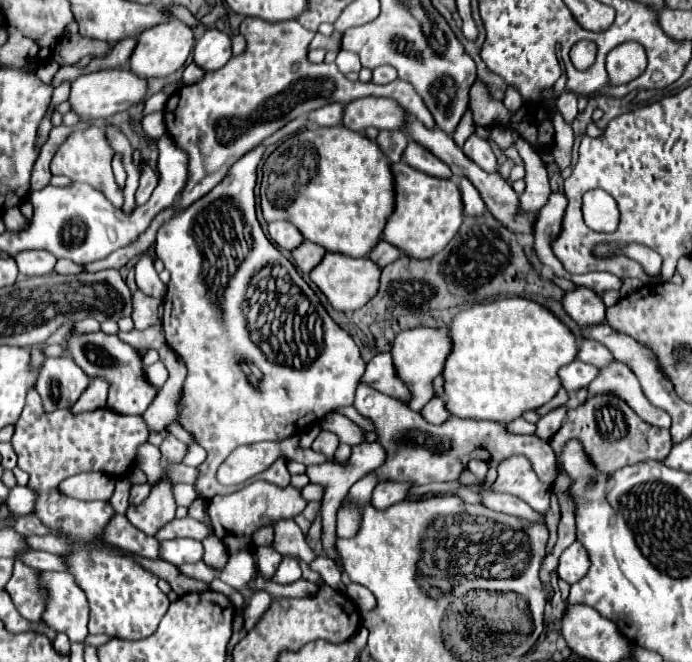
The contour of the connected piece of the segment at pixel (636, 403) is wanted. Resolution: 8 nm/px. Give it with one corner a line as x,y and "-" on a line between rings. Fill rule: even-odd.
613,362
611,366
607,366
607,370
599,370
599,378
595,378
595,382
591,382
591,386
587,390
589,390
589,396
615,394
615,396
623,398
633,408
633,412
637,412
641,416
641,420
645,420
651,426
657,426
657,428
671,426
667,412
659,410
659,408
651,406
651,402
647,402
635,374
631,374
631,370
627,370
627,366
619,366
619,362

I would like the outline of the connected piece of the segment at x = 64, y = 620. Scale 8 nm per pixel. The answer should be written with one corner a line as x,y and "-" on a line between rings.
39,570
39,586
45,590
45,624
53,630
65,632
71,642
83,642
87,638
89,606
83,590
75,586
75,580
67,572

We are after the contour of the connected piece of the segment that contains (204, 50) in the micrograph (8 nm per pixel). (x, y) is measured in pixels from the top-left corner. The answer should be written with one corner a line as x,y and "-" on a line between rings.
217,28
205,30
205,34
197,40
193,50
195,64
205,70
219,70
221,66
227,64
229,58
231,58
231,38

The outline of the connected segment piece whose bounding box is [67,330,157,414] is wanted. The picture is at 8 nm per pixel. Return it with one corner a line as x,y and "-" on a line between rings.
101,330
89,334
73,334
67,340
67,352
87,376
103,374
103,378
111,378
111,394
107,400
107,408
115,410
117,414
143,414
153,402
157,390
153,386
147,386
143,378
139,378
143,362
137,350
121,342
117,336
109,336

